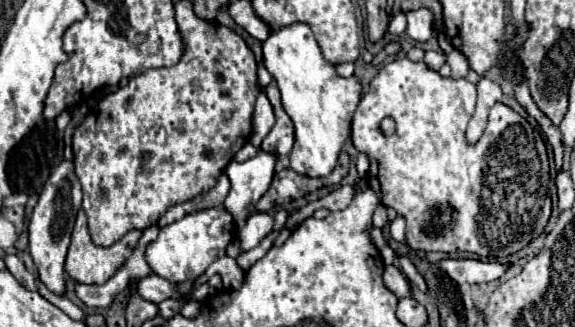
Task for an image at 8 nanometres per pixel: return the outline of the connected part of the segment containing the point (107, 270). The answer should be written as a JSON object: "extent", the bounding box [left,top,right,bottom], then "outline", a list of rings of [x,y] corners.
{"extent":[66,210,140,284],"outline":[[[80,210],[78,218],[76,218],[76,226],[72,232],[72,242],[68,248],[68,256],[66,256],[66,272],[72,280],[80,282],[80,284],[104,284],[108,278],[114,276],[114,272],[130,258],[132,250],[136,248],[136,242],[140,238],[140,232],[128,232],[122,240],[118,240],[116,244],[112,244],[110,248],[102,248],[102,246],[94,246],[90,234],[88,234],[88,226],[86,226],[86,216]]]}

